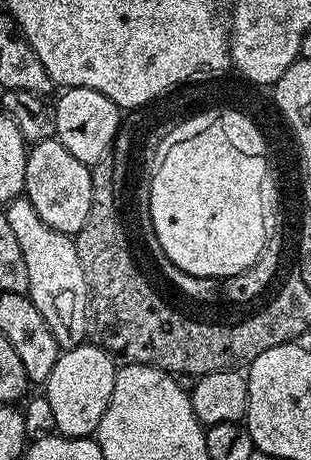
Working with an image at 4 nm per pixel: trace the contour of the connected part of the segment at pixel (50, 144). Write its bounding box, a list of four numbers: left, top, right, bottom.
[24,137,93,236]

